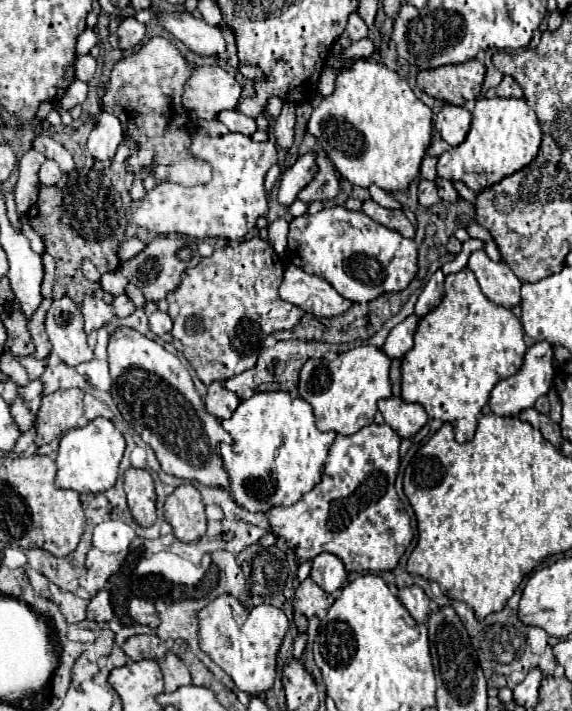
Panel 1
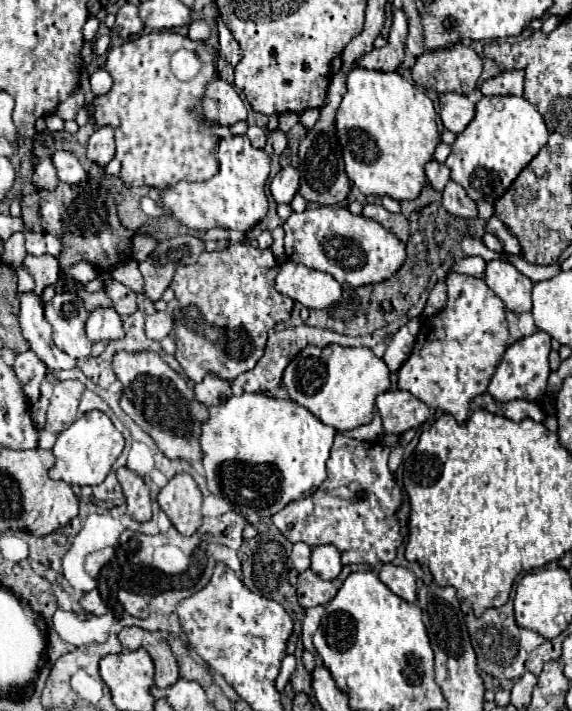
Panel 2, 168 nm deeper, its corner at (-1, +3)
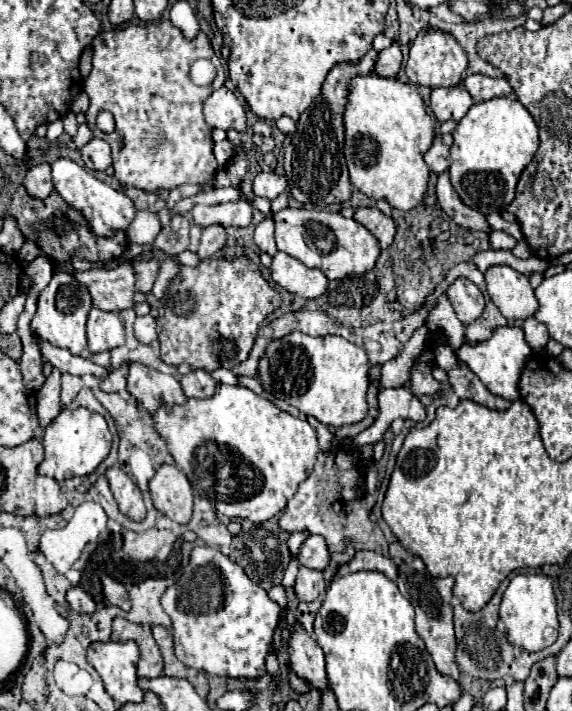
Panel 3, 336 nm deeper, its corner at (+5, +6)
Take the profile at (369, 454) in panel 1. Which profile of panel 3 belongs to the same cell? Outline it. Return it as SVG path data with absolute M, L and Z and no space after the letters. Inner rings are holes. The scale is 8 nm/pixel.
M334 450L318 454L312 474L300 484L294 498L288 500L288 506L280 518L280 528L286 532L306 530L308 534L324 536L330 554L342 552L348 544L356 550L364 548L380 554L388 550L384 534L378 524L370 520L370 510L364 502L364 476L360 470L350 470L350 454L342 450L336 454ZM346 538L350 538L350 542L346 542Z

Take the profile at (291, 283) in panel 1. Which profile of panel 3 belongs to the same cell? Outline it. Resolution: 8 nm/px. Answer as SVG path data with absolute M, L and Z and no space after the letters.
M278 252L274 256L270 270L276 284L302 298L316 298L328 288L328 278L320 270L304 266L300 260L288 256L286 252Z

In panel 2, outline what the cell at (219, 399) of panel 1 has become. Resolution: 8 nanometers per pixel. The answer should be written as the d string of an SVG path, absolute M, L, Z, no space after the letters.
M208 375L202 383L194 387L194 393L200 403L204 403L206 407L212 407L212 405L226 403L226 399L232 397L232 387L228 381L218 379L216 375Z

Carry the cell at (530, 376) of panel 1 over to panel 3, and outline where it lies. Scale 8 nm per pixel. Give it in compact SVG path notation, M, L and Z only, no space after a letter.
M504 326L504 328L494 328L488 340L482 340L476 344L470 344L470 342L462 344L456 350L456 356L482 380L482 384L492 394L512 402L518 398L516 380L520 380L520 368L524 368L524 360L528 360L528 356L532 356L532 348L526 344L522 328Z

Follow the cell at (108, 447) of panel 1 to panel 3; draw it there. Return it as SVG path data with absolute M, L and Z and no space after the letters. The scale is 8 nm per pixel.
M64 408L44 430L44 460L38 466L38 472L42 476L56 478L58 482L68 480L72 476L86 476L94 472L94 468L108 456L110 446L112 446L112 434L108 430L106 420L88 410L88 408L76 408L68 410Z

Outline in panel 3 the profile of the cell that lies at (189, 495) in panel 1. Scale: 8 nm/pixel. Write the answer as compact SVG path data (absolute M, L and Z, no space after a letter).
M162 464L150 480L148 488L152 504L162 514L180 524L186 524L190 520L194 494L188 478L174 464Z

